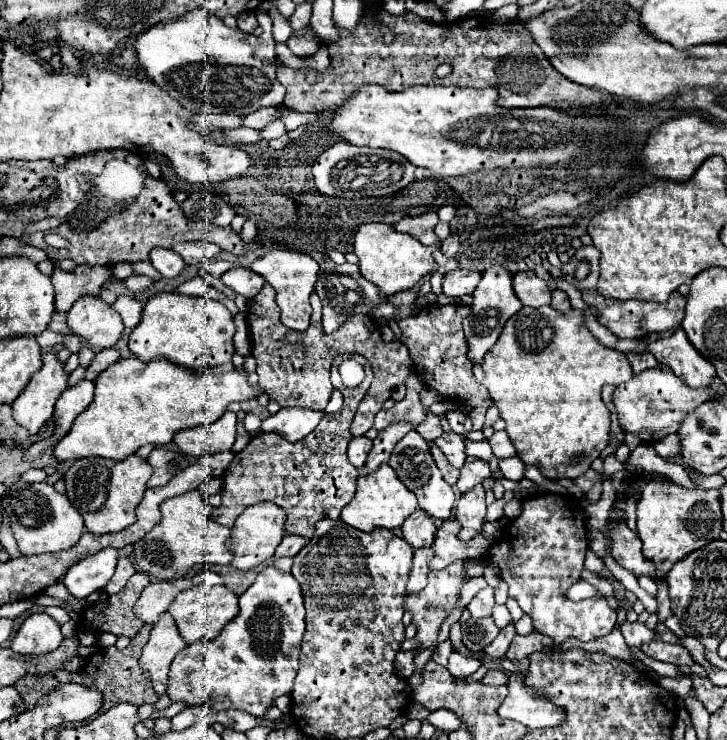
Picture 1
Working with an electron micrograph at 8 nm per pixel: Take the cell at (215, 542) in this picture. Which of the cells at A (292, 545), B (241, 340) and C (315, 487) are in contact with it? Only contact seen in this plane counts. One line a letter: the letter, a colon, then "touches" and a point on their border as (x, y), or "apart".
A: apart
B: apart
C: touches (218, 522)

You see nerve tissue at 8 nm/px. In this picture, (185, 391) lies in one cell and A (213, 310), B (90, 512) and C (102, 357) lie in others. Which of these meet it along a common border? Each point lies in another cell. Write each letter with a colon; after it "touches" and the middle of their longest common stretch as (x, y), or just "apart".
A: touches (172, 362)
B: touches (104, 457)
C: touches (107, 368)

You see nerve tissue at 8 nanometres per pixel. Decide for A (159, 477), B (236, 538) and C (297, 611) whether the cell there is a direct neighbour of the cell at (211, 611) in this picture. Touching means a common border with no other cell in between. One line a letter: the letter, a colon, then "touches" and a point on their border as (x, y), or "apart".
A: apart
B: apart
C: touches (223, 628)

